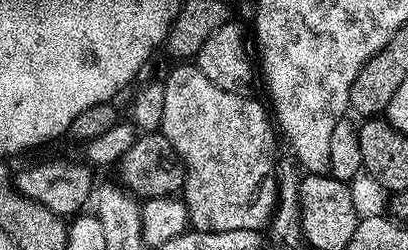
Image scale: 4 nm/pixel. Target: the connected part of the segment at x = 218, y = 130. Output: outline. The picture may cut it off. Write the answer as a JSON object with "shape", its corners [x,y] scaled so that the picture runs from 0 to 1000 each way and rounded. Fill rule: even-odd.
{"shape":[[[439,256],[439,268],[412,312],[404,312],[400,348],[404,352],[404,464],[400,468],[395,528],[409,548],[414,576],[424,576],[439,644],[449,656],[444,800],[458,824],[461,892],[493,928],[574,928],[578,912],[642,924],[645,900],[676,852],[686,724],[679,708],[679,664],[674,672],[674,536],[679,552],[679,520],[669,500],[669,472],[657,428],[652,420],[645,428],[640,412],[623,408],[615,384],[551,368],[542,352],[532,352],[532,336],[522,336],[522,320],[512,320],[512,304],[502,304],[502,288],[493,288],[485,260],[478,256]]]}

